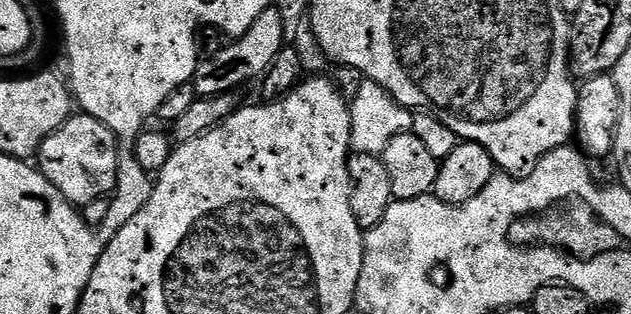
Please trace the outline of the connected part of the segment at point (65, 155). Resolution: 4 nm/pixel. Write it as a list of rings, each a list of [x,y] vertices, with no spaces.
[[[76,113],[68,118],[67,123],[57,132],[53,132],[44,140],[37,155],[37,169],[43,177],[48,178],[54,186],[62,192],[65,200],[72,207],[82,208],[99,197],[108,196],[119,184],[121,169],[121,146],[118,146],[117,136],[101,120],[91,117],[90,114]]]

